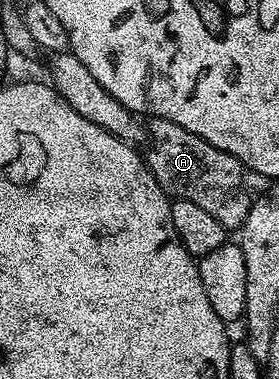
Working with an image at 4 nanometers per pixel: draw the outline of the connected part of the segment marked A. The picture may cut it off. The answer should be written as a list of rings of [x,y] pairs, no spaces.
[[[150,117],[144,125],[145,165],[153,173],[163,194],[173,200],[182,198],[186,202],[194,202],[199,204],[199,208],[211,210],[218,216],[224,215],[229,197],[241,182],[243,167],[239,159],[166,118]]]

